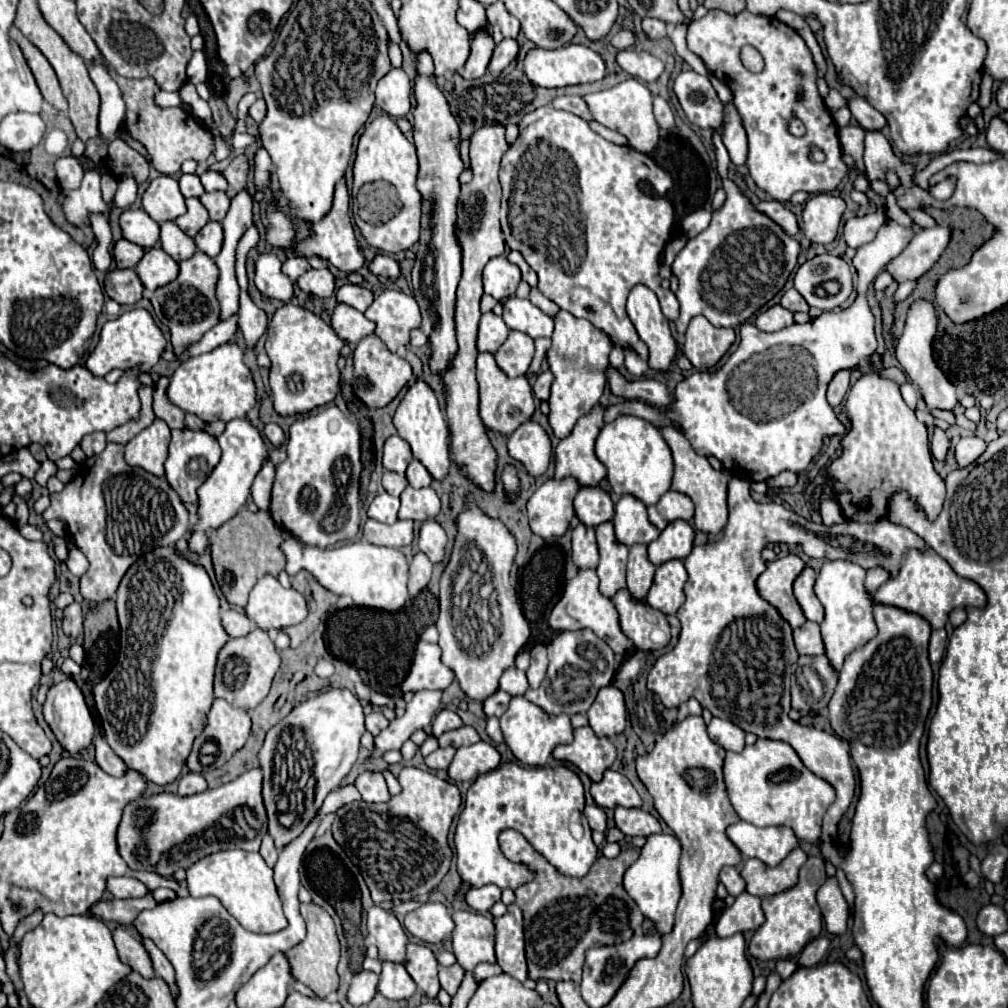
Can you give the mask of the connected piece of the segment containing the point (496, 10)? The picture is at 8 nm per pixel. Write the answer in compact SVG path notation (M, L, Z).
M496 1L496 3L488 5L486 15L488 15L490 27L492 27L492 37L494 37L496 43L500 43L502 39L518 39L520 21L504 9L502 1Z

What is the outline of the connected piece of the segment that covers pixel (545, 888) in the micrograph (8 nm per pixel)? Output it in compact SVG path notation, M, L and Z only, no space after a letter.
M506 829L500 833L500 849L508 859L526 863L536 873L534 881L514 891L516 905L524 913L524 939L530 979L572 979L574 983L580 983L584 955L590 945L624 943L634 935L634 931L644 921L644 915L622 887L624 871L638 857L636 849L626 849L614 859L598 857L590 873L580 879L558 873L526 841L526 837L514 829Z

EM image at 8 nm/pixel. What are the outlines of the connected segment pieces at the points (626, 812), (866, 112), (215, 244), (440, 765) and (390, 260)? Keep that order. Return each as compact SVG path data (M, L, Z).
M616 807L614 811L614 821L616 821L616 827L628 835L628 837L634 837L634 835L640 835L640 837L648 837L652 833L660 833L662 827L660 827L660 821L650 815L650 813L644 813L642 809L626 809L626 807Z
M854 97L852 101L848 101L848 107L850 107L852 115L856 117L856 121L860 123L860 127L866 131L880 131L886 125L884 115L860 97Z
M208 221L198 235L194 237L196 245L200 251L204 251L208 257L216 257L222 249L222 241L224 241L224 233L222 233L222 225L216 221Z
M454 747L436 749L434 753L430 753L430 755L424 759L424 763L426 763L430 769L448 769L448 765L450 765L452 759L454 759L454 753L456 753Z
M378 253L370 263L368 263L368 269L370 269L370 273L374 273L374 275L382 275L382 277L388 277L388 279L392 279L392 281L396 281L398 279L398 275L400 275L400 267L398 267L398 263L396 263L396 259L394 257L390 257L390 255L384 255L384 253Z

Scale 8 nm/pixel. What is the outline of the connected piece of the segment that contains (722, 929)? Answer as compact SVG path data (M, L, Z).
M740 893L734 905L726 907L719 916L715 929L718 937L732 937L734 933L756 931L764 923L760 899L750 893Z

